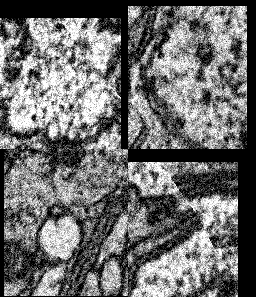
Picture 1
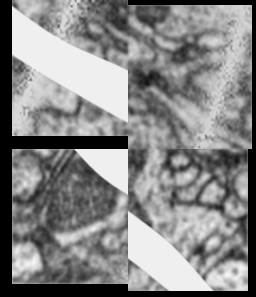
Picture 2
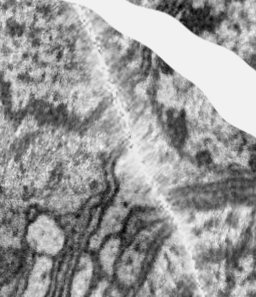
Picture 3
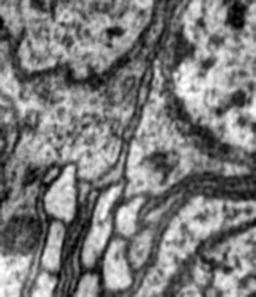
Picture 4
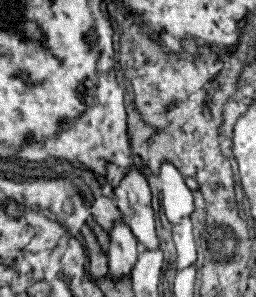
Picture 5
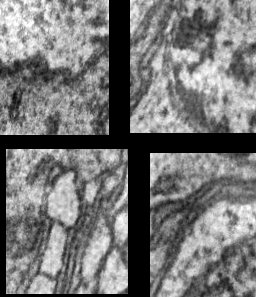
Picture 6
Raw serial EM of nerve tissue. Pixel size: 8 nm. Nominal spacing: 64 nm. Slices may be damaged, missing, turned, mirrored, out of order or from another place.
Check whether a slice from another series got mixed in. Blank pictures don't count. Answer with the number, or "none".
2

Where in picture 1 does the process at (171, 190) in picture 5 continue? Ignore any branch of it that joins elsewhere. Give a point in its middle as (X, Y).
(58, 237)

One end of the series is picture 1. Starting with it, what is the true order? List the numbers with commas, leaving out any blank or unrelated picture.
1, 3, 6, 4, 5

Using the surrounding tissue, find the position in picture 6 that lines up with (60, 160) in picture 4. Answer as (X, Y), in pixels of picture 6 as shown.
(65, 156)

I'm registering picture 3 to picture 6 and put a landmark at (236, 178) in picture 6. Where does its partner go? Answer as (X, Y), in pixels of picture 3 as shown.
(201, 182)

